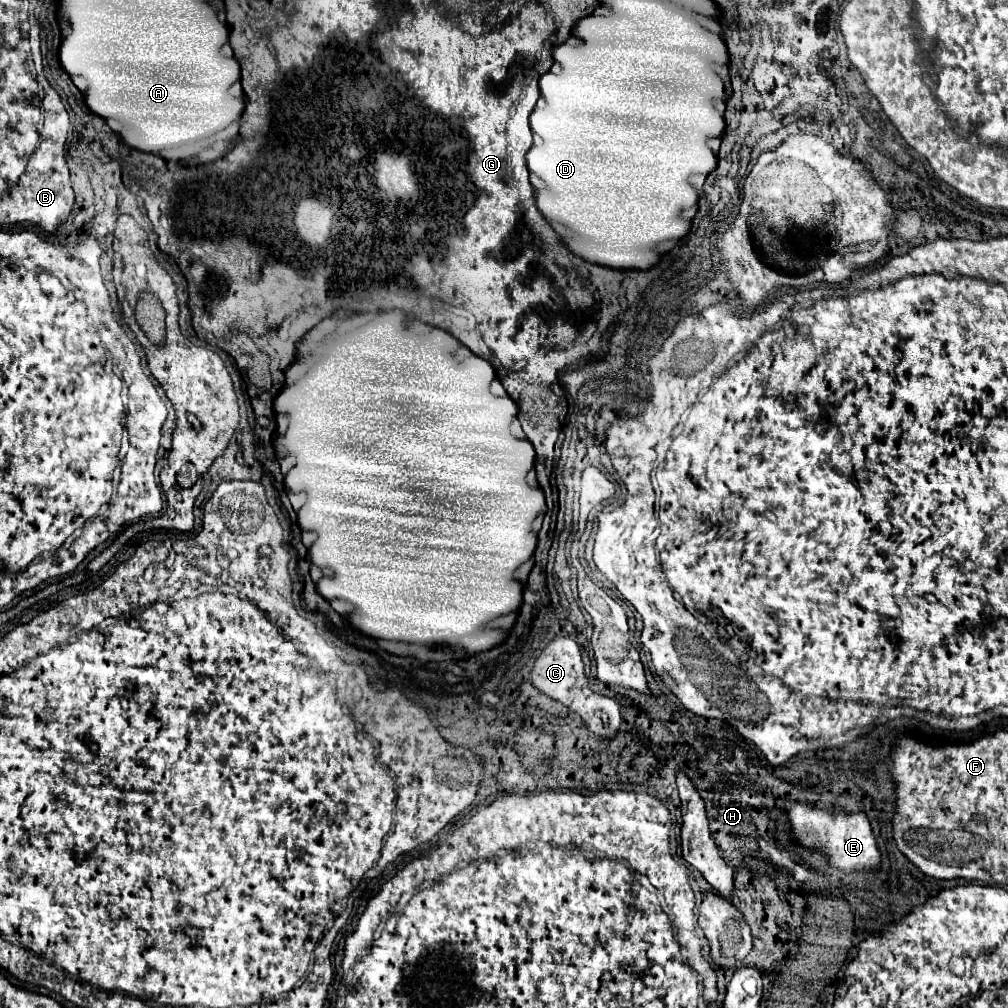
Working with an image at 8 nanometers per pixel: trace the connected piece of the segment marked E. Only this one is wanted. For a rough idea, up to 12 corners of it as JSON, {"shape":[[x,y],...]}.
{"shape":[[790,803],[792,837],[850,871],[878,871],[864,813]]}

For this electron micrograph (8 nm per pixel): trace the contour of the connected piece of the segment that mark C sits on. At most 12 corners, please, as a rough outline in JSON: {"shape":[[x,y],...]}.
{"shape":[[554,637],[532,667],[532,685],[614,737],[614,699],[588,687],[580,647]]}

